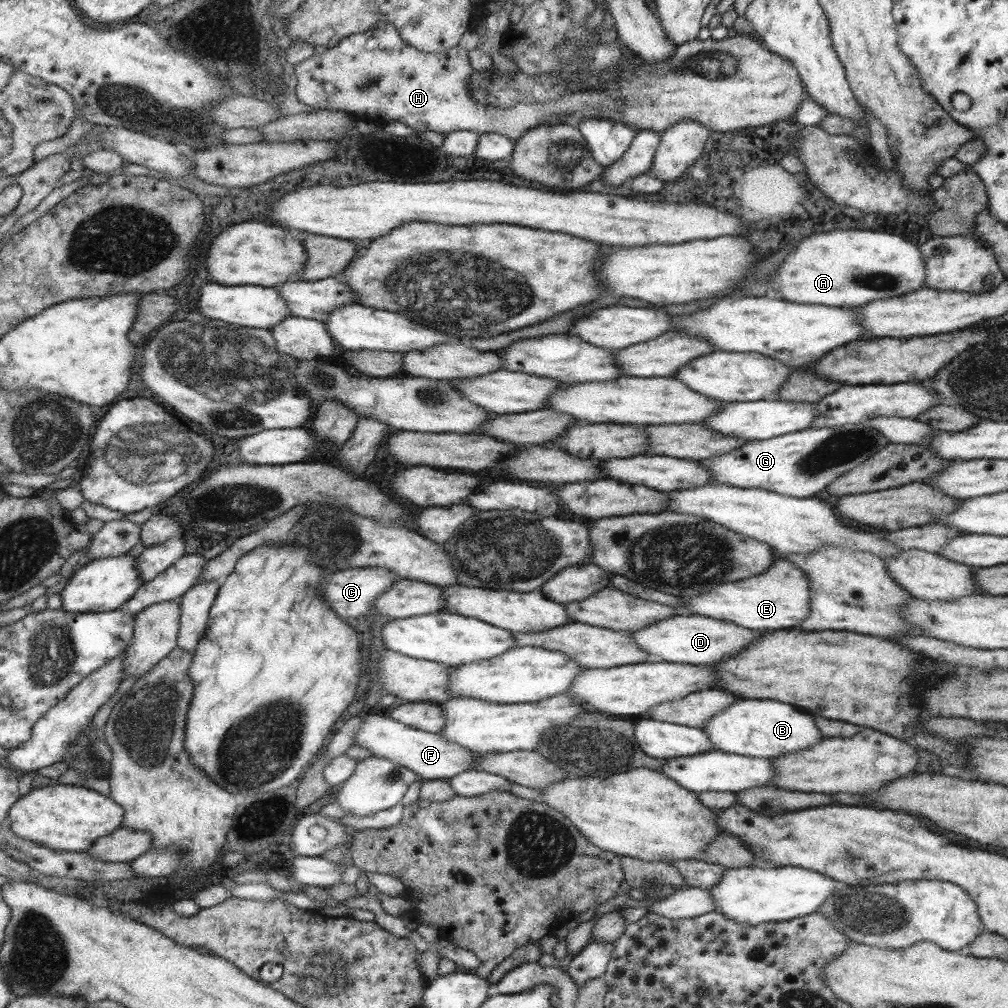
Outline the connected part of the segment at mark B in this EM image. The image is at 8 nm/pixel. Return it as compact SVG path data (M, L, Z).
M739 699L714 714L705 724L703 732L713 744L713 750L753 758L773 759L813 746L823 738L814 717L784 702L773 700Z

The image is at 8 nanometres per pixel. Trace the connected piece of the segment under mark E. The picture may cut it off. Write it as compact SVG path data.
M776 558L772 566L761 574L720 584L715 590L683 598L677 614L712 617L725 620L749 630L781 630L800 626L809 617L811 610L811 585L801 569L787 559Z

